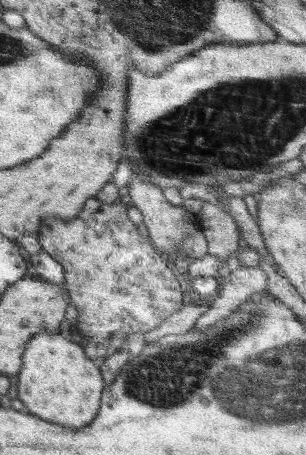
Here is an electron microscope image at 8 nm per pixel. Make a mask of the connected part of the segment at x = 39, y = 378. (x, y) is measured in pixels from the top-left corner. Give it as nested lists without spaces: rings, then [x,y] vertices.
[[[38,333],[38,337],[30,341],[30,349],[26,349],[26,365],[21,367],[18,397],[30,413],[76,429],[88,425],[96,417],[104,381],[96,365],[82,353],[80,345],[60,335]]]

